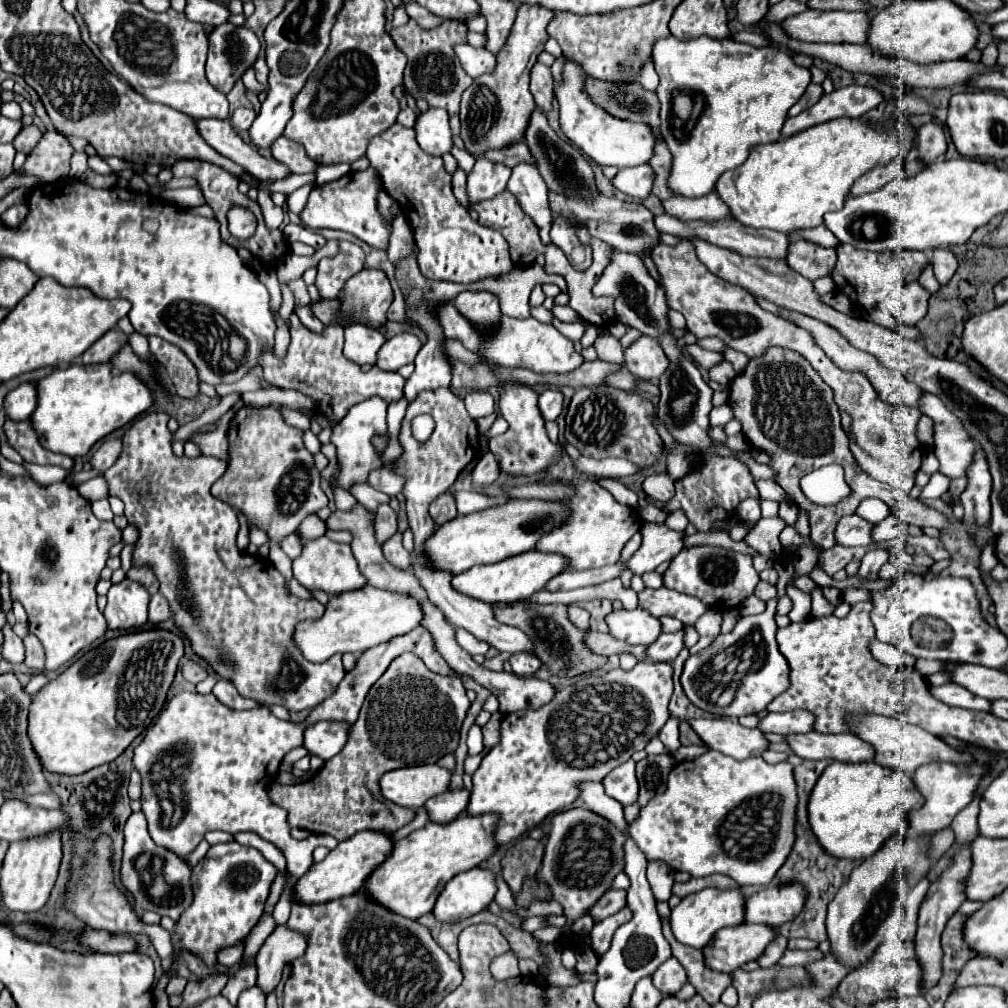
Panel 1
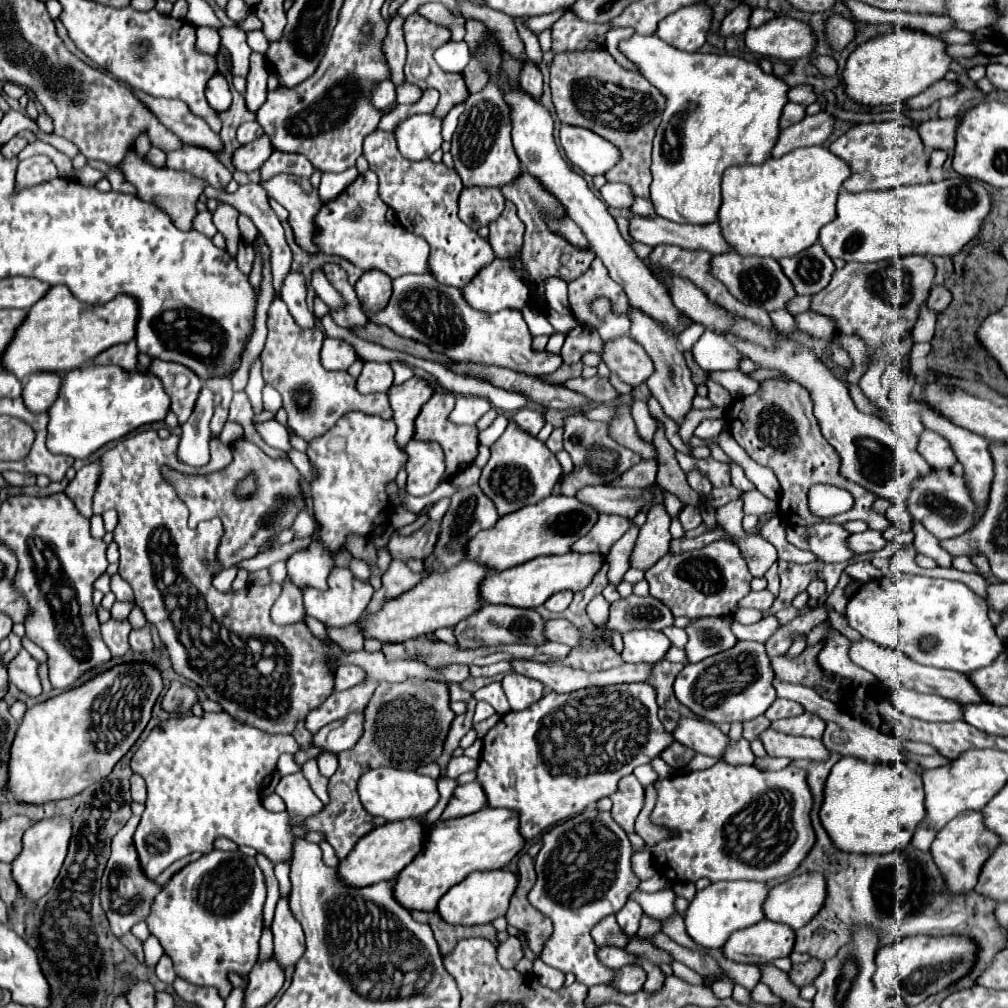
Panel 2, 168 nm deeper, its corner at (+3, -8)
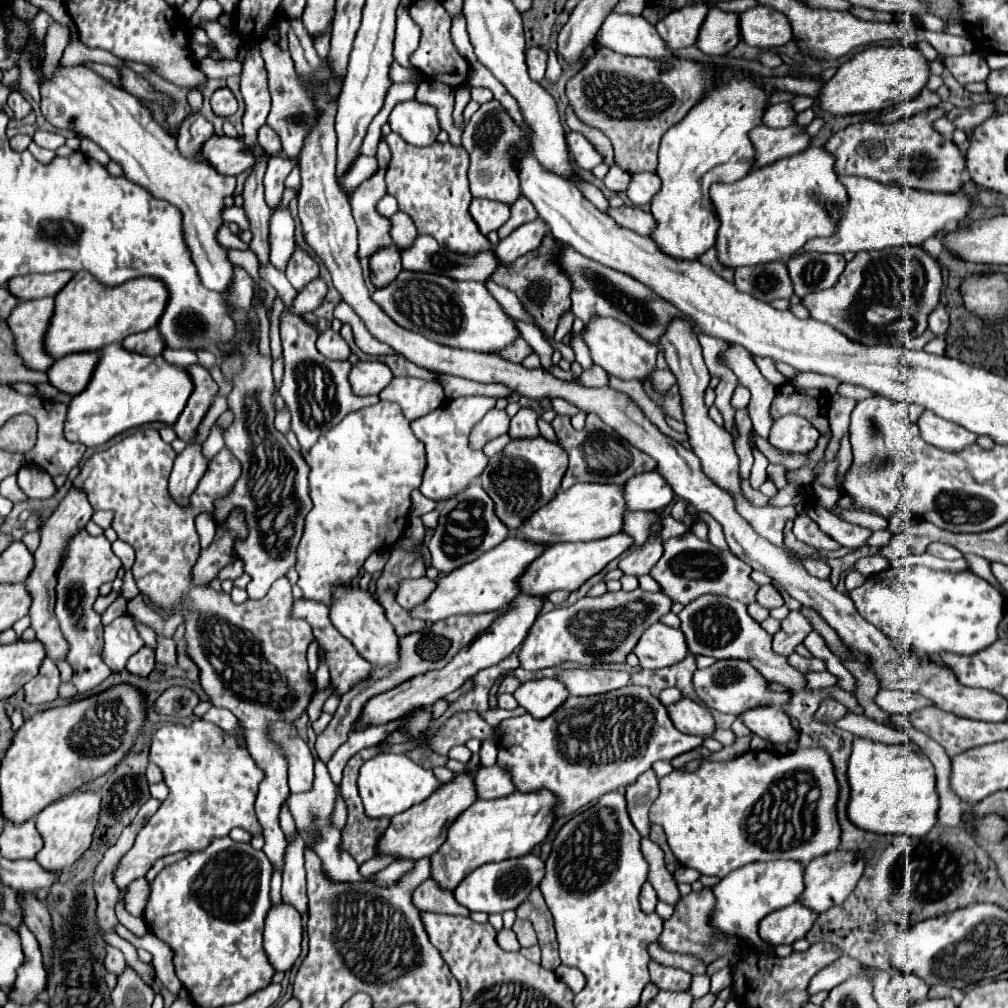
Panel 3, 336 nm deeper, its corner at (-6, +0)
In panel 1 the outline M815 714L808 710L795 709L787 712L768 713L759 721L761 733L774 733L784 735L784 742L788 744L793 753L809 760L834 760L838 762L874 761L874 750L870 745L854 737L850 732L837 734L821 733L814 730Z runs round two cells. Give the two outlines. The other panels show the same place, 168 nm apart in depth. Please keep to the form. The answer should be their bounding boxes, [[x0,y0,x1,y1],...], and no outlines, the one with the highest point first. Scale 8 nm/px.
[[759,709,815,735],[784,730,874,761]]

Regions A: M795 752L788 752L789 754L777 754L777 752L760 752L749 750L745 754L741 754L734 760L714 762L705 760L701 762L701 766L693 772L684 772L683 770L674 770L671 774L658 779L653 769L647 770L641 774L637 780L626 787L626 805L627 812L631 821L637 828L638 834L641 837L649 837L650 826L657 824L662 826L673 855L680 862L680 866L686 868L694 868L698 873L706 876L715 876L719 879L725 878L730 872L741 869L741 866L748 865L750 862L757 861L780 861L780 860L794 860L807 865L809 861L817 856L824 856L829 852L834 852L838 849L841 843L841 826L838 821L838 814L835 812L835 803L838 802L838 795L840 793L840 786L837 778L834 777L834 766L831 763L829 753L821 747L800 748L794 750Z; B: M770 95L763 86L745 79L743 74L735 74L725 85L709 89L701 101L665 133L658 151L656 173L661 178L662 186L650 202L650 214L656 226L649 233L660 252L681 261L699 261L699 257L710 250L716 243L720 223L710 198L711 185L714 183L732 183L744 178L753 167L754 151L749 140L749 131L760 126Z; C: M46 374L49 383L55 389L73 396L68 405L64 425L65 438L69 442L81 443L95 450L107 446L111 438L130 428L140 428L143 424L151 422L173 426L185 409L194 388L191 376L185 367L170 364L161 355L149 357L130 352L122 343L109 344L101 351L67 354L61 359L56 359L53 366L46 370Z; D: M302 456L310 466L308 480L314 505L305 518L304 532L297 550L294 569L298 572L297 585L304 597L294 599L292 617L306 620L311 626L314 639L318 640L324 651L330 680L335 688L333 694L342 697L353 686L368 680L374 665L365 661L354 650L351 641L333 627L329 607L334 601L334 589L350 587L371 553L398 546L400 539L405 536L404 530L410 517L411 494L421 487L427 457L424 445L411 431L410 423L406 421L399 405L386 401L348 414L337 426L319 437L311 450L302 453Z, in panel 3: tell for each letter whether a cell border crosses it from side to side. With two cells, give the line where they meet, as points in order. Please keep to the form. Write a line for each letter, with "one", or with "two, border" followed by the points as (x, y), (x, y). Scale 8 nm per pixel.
A: two, border (658, 779), (659, 793), (650, 805), (648, 812), (649, 820), (652, 823)
B: one
C: two, border (100, 351), (99, 359), (92, 371), (90, 380), (80, 392), (73, 396)
D: two, border (304, 598), (321, 601), (328, 607)

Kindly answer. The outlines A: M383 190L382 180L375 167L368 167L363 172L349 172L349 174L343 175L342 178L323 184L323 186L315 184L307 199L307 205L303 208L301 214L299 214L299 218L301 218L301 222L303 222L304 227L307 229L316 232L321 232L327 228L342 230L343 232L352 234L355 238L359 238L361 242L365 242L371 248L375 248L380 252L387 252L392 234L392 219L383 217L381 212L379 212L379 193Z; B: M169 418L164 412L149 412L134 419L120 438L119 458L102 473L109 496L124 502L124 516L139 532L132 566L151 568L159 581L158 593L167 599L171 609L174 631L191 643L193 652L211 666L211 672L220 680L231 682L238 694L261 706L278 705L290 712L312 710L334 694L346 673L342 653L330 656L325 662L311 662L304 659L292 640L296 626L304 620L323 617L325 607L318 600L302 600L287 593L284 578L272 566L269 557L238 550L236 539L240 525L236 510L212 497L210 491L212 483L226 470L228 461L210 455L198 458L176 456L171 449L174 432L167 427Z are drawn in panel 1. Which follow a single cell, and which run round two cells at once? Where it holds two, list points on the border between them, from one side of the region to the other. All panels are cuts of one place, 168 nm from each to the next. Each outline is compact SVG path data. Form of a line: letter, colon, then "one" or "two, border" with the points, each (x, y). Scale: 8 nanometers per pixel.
A: one
B: one

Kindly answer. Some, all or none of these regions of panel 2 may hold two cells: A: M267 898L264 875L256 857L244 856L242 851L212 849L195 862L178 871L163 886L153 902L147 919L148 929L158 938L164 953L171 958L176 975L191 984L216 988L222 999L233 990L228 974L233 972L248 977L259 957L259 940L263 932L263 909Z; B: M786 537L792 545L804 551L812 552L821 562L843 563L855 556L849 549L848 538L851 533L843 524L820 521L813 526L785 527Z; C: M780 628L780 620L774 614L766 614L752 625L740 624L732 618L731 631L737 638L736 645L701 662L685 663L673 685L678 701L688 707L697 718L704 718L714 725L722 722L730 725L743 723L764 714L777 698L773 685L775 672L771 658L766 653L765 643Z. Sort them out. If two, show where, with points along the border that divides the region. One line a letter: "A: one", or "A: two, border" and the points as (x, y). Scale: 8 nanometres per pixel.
A: one
B: one
C: two, border (737, 640), (750, 639), (764, 643)

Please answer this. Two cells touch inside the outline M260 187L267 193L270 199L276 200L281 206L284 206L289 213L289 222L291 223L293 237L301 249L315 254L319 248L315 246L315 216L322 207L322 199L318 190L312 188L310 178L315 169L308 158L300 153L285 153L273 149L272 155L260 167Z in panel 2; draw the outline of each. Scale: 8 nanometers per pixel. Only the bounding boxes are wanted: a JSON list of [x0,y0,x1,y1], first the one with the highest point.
[[259,149,315,181],[259,174,322,254]]

